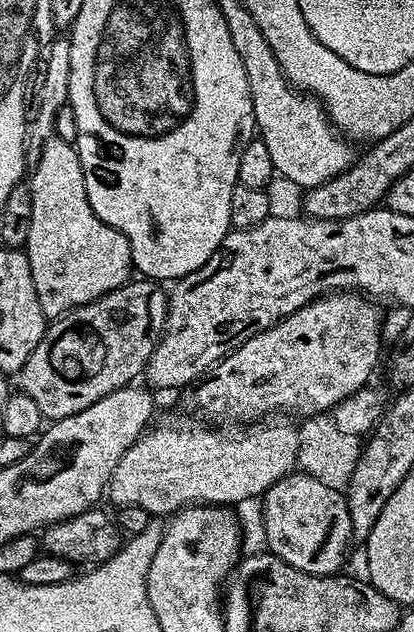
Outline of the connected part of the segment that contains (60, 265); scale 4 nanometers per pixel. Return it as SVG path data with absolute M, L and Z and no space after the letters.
M56 36L47 43L42 67L45 80L41 103L38 114L31 119L30 133L26 139L26 181L30 188L30 200L34 200L34 216L30 216L26 253L30 260L30 276L34 276L34 292L38 292L38 304L42 304L45 319L55 320L76 306L85 306L87 302L98 300L103 294L109 294L114 288L124 285L133 277L134 267L126 236L110 228L98 217L94 208L90 208L86 180L75 145L56 134L58 108L68 105L70 92L70 41L67 37Z

